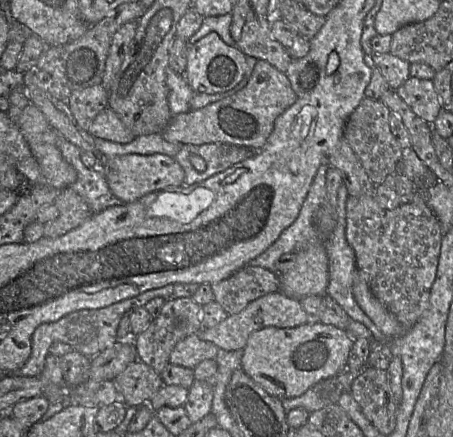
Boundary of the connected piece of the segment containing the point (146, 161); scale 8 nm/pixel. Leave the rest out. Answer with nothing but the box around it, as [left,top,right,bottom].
[104,154,184,204]

